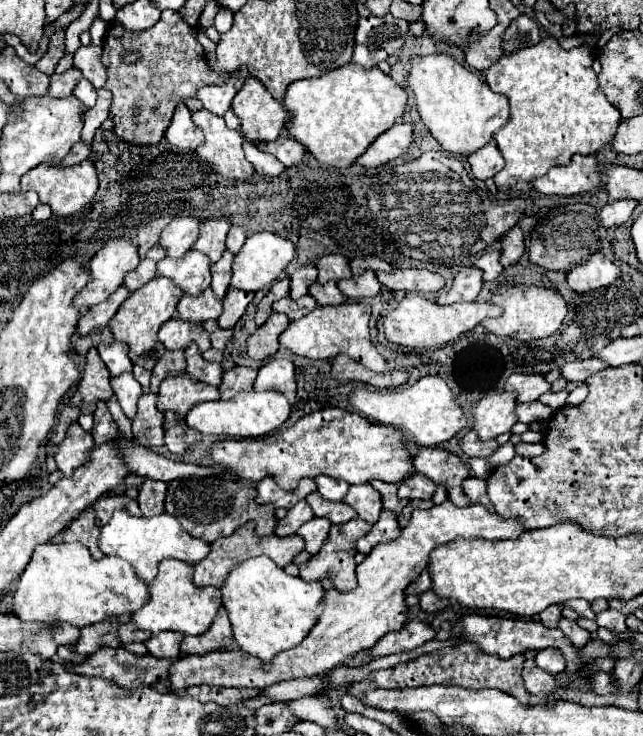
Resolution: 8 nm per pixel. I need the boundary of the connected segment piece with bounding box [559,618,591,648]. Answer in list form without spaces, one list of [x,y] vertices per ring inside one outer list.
[[[563,618],[563,620],[559,622],[559,628],[565,632],[565,636],[567,636],[567,638],[573,642],[573,646],[577,646],[577,648],[585,646],[585,644],[589,642],[589,638],[591,638],[591,634],[589,634],[587,630],[579,628],[577,622],[567,620],[567,618]]]

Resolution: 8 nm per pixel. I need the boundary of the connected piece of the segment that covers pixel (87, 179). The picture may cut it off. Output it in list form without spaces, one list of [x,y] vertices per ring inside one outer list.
[[[85,160],[85,162],[69,166],[69,168],[39,164],[37,168],[29,170],[23,178],[20,178],[20,188],[23,192],[35,190],[39,194],[39,200],[43,204],[49,204],[55,216],[65,218],[65,216],[71,216],[71,214],[79,212],[85,204],[89,204],[95,198],[95,192],[99,188],[99,184],[97,184],[97,172],[95,172],[93,162]]]

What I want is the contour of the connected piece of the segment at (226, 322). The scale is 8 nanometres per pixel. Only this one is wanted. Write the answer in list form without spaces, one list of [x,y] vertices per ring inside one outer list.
[[[227,290],[225,298],[223,298],[223,314],[219,316],[217,324],[221,330],[233,328],[237,324],[237,320],[243,316],[247,304],[253,300],[251,292],[241,292],[241,290]]]

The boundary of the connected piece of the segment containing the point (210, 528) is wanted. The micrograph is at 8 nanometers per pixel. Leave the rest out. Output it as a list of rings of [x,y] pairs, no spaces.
[[[201,476],[177,478],[169,482],[165,512],[175,516],[191,536],[201,538],[205,542],[215,542],[221,536],[231,536],[247,520],[257,522],[259,536],[275,534],[277,526],[275,506],[273,504],[261,506],[255,502],[255,496],[257,496],[255,486],[247,482],[237,482],[229,478],[201,478]]]

